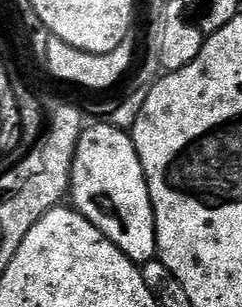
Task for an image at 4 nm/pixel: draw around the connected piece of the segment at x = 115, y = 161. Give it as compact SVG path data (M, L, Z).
M109 121L94 123L82 132L74 160L70 169L69 198L74 198L73 206L85 217L104 237L108 237L119 247L133 263L145 265L158 254L156 245L156 225L152 213L152 201L148 193L148 181L144 177L144 169L140 165L140 157L134 148L134 140L125 130L114 127Z

